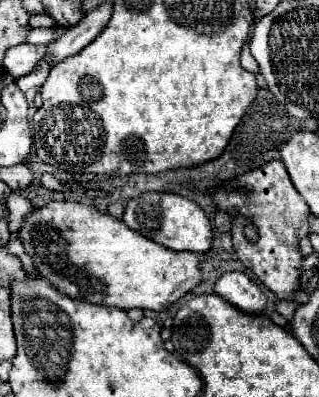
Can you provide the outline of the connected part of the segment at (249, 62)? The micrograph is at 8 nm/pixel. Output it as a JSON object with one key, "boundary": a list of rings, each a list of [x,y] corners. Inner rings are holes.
{"boundary":[[[249,44],[243,46],[240,62],[243,68],[251,73],[259,73],[259,67],[253,56],[251,55]]]}

